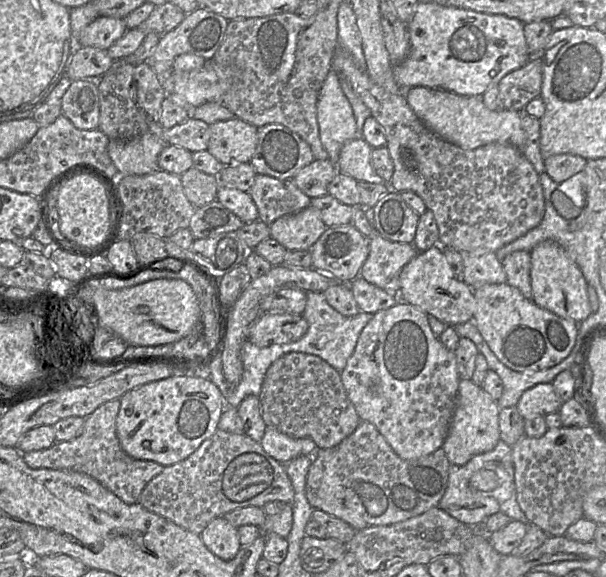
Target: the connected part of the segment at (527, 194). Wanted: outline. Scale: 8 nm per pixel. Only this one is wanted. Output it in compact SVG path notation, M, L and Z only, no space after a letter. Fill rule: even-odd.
M337 46L336 51L334 53L333 59L332 59L332 69L334 71L336 71L336 73L340 76L340 83L341 83L341 79L348 81L352 87L352 89L354 90L354 92L359 96L359 98L363 101L363 103L368 107L368 109L370 110L371 116L382 126L382 128L384 129L385 132L385 136L386 136L386 147L389 151L390 157L393 161L393 166L394 166L394 172L393 175L391 177L391 180L389 182L389 186L390 188L392 188L392 190L396 191L396 192L403 192L403 191L412 191L414 193L416 193L417 195L419 195L428 210L430 210L434 217L435 220L437 222L437 226L438 226L438 231L439 231L439 241L438 241L438 245L440 245L442 248L450 248L450 249L454 249L460 253L463 252L473 252L473 251L490 251L490 252L496 252L498 249L500 249L501 247L507 245L508 243L516 240L517 238L525 235L528 231L532 230L533 228L535 228L536 226L538 226L540 224L540 222L542 221L543 217L544 217L544 212L545 212L545 203L544 203L544 195L543 195L543 190L542 187L539 183L539 174L535 171L535 169L533 168L533 166L530 164L530 162L526 159L526 157L524 156L524 154L522 153L522 151L518 148L515 148L514 146L510 145L510 144L501 144L501 143L490 143L481 147L478 147L476 149L473 150L465 150L462 149L446 140L444 140L443 138L441 138L440 136L436 135L434 132L432 132L430 129L428 129L423 122L417 117L417 115L414 113L414 111L412 110L412 108L408 105L406 98L405 98L405 93L404 92L400 92L400 93L390 93L387 90L385 90L383 87L379 86L378 84L376 84L369 76L367 70L366 70L366 62L365 62L365 68L359 66L355 60L353 59L352 55L347 51L344 50L343 48Z

